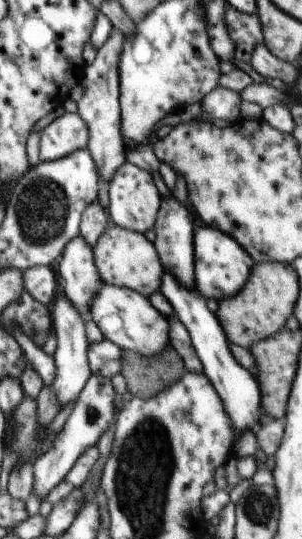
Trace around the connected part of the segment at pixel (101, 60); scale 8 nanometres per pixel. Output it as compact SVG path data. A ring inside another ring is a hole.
M112 28L109 39L102 45L97 52L96 58L89 62L84 69L84 81L83 88L84 94L81 96L77 107L79 108L80 116L87 123L89 130L89 141L86 147L89 153L92 155L94 162L98 169L98 176L100 177L101 183L110 184L112 179L117 173L117 170L126 161L126 145L122 138L121 133L121 112L120 112L120 77L119 77L119 62L120 55L124 46L124 35L118 29Z

